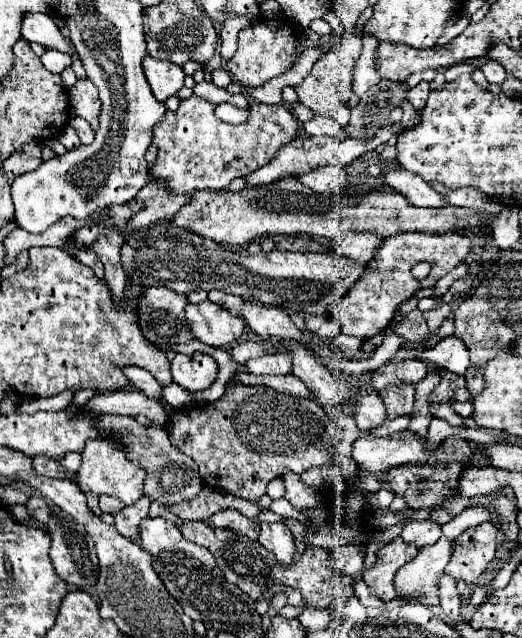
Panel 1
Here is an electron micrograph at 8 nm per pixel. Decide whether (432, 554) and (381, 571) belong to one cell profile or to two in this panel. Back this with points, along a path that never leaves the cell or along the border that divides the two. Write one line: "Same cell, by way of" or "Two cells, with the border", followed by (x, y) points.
Two cells, with the border (397, 598), (394, 586), (394, 578), (397, 571), (403, 565), (412, 561), (417, 556), (419, 549)

